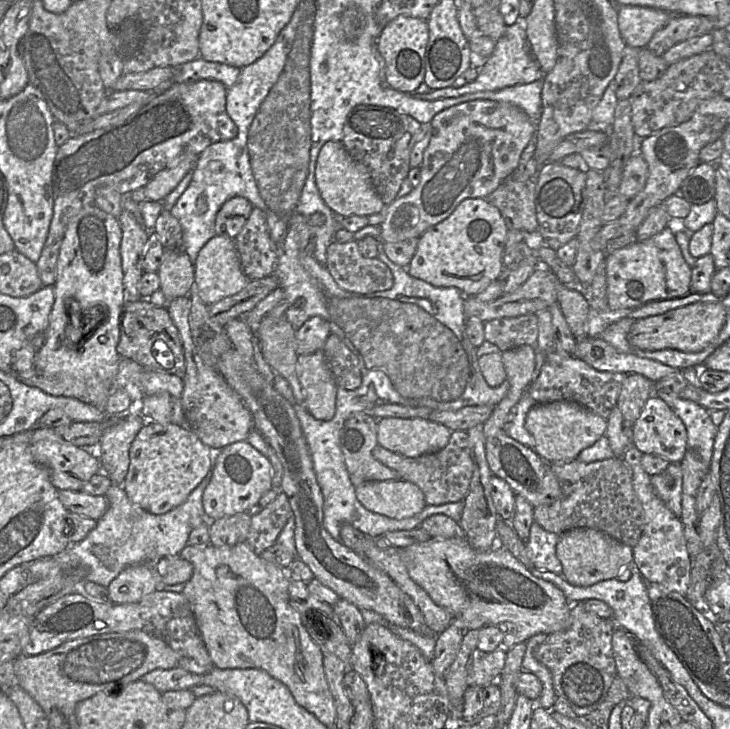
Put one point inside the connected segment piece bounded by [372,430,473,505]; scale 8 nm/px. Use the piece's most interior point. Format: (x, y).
(444, 476)

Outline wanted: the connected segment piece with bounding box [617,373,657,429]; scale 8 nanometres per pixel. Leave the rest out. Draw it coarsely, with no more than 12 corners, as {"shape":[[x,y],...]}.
{"shape":[[627,374],[617,400],[625,428],[632,429],[656,383]]}

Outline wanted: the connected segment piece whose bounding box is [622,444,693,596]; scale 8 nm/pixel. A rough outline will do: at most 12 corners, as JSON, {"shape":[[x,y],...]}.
{"shape":[[642,454],[622,457],[645,515],[633,562],[685,596],[693,559],[684,527],[656,495]]}

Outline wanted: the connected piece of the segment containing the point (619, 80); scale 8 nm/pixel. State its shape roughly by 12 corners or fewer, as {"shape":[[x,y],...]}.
{"shape":[[627,46],[614,78],[618,101],[629,99],[641,82],[640,50]]}

